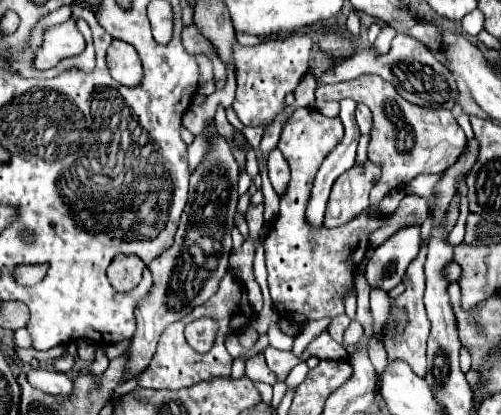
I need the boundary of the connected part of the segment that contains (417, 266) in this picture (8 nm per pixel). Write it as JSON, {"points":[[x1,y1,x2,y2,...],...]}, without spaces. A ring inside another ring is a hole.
{"points":[[426,246,420,250,420,254,412,260,412,264,406,270,404,284,406,292,392,300,394,308,402,308,406,312,406,324,398,336,386,336,384,338,384,348,388,352,388,360,404,360,419,377,424,378,428,372,426,360,426,340,430,334,430,320,426,316,424,304,422,304,422,294,424,294,424,260,426,260]]}

